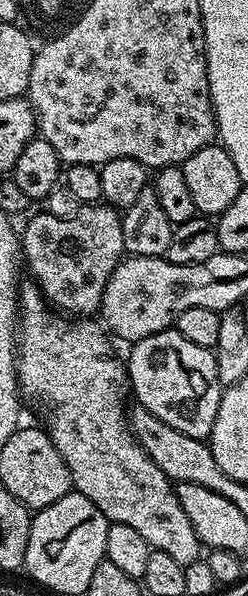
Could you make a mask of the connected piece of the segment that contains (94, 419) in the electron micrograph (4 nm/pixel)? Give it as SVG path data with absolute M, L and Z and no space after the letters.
M26 281L18 289L18 318L16 320L16 366L18 369L18 389L23 400L30 399L38 410L41 426L49 435L52 445L60 449L64 465L68 465L70 482L79 495L88 497L100 513L111 523L129 525L136 529L144 541L155 551L168 553L175 561L184 565L200 557L200 544L188 513L178 500L175 484L168 476L160 473L160 465L144 453L144 449L134 439L128 418L128 376L126 364L114 356L110 348L111 336L101 322L90 317L75 321L54 310L46 301L37 283Z

